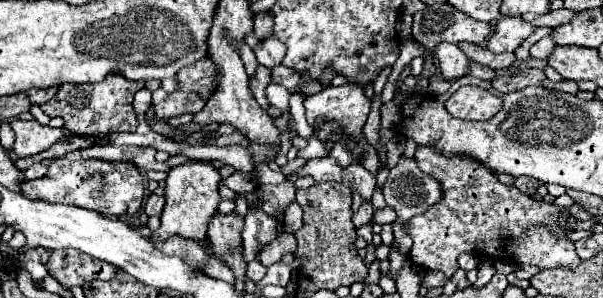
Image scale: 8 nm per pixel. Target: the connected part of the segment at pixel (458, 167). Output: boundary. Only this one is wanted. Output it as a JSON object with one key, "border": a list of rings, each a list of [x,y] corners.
{"border":[[[418,146],[414,154],[418,166],[422,172],[434,176],[444,190],[444,198],[428,208],[424,214],[414,216],[408,220],[408,234],[414,240],[414,246],[410,248],[410,258],[414,264],[426,268],[426,270],[442,270],[446,278],[450,278],[458,270],[458,256],[464,252],[476,252],[476,254],[486,254],[494,258],[508,258],[518,264],[534,264],[538,268],[572,268],[580,264],[580,258],[576,256],[574,242],[566,238],[556,238],[552,234],[554,228],[562,228],[556,224],[558,218],[566,216],[568,212],[564,208],[558,208],[556,204],[548,202],[536,202],[534,198],[522,194],[514,186],[502,184],[494,172],[490,172],[482,162],[478,162],[472,156],[444,156],[434,146]]]}

